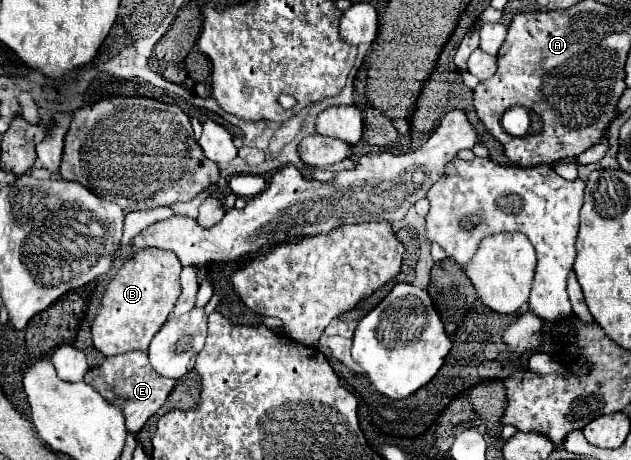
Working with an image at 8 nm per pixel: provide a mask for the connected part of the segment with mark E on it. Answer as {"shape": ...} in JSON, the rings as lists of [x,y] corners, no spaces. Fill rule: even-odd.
{"shape":[[[129,351],[123,355],[107,357],[103,365],[99,365],[97,369],[89,369],[89,373],[85,375],[85,381],[95,385],[95,389],[105,399],[115,403],[125,413],[125,423],[131,433],[137,433],[147,423],[147,419],[165,403],[169,391],[175,385],[173,379],[161,377],[159,373],[155,373],[145,351]]]}

